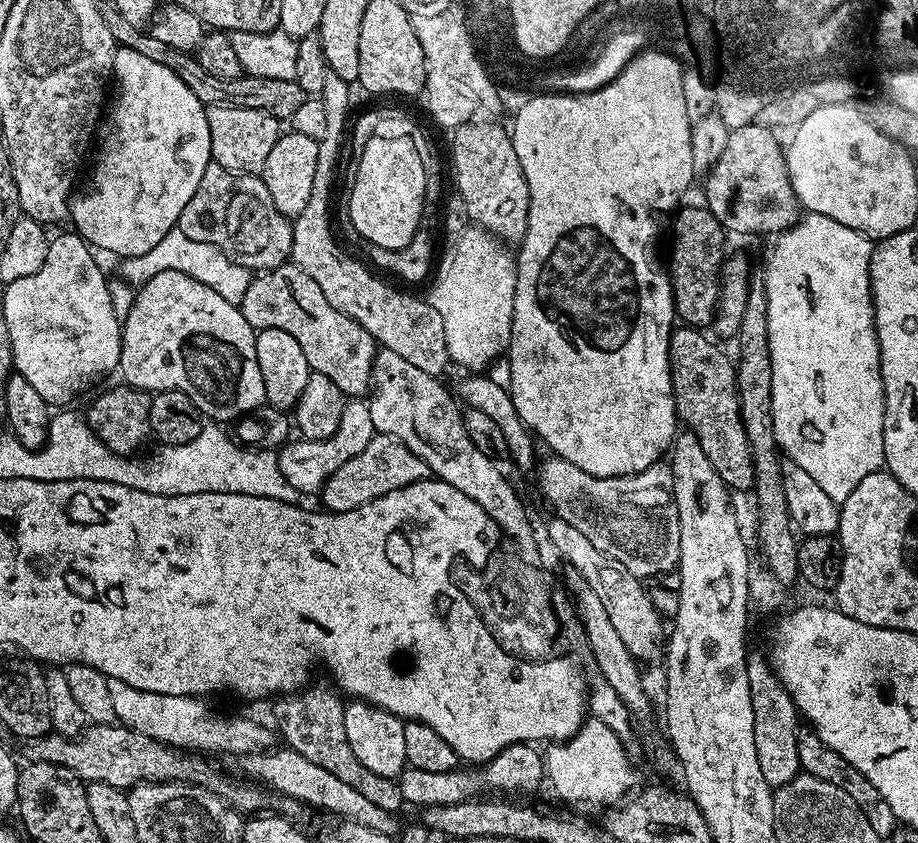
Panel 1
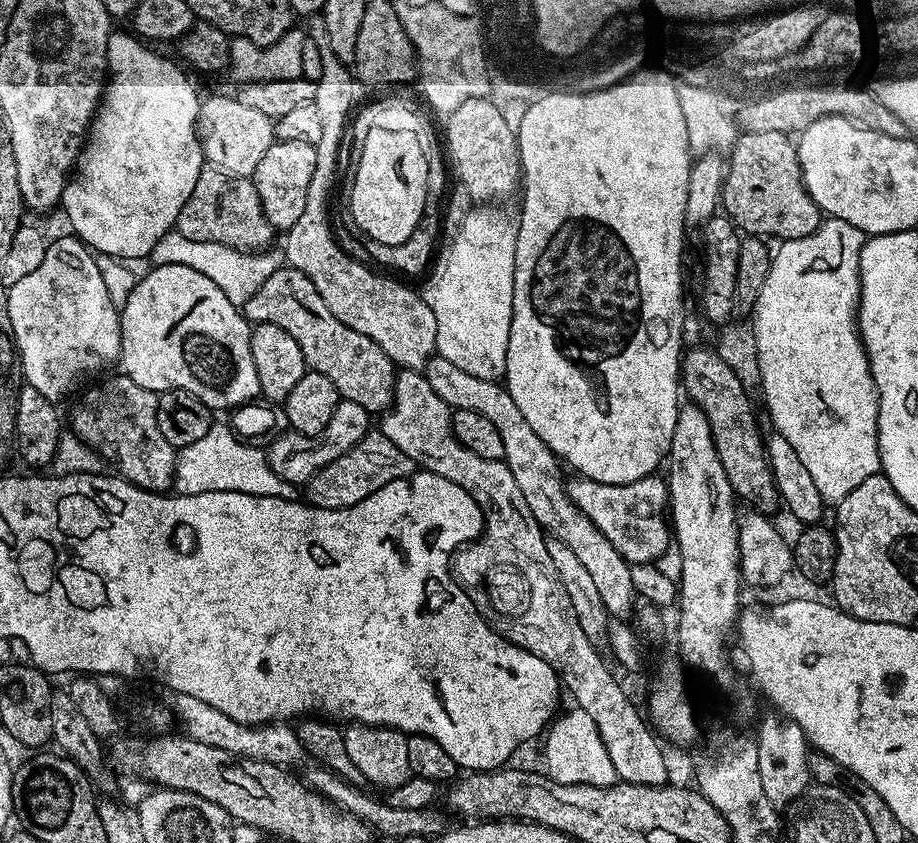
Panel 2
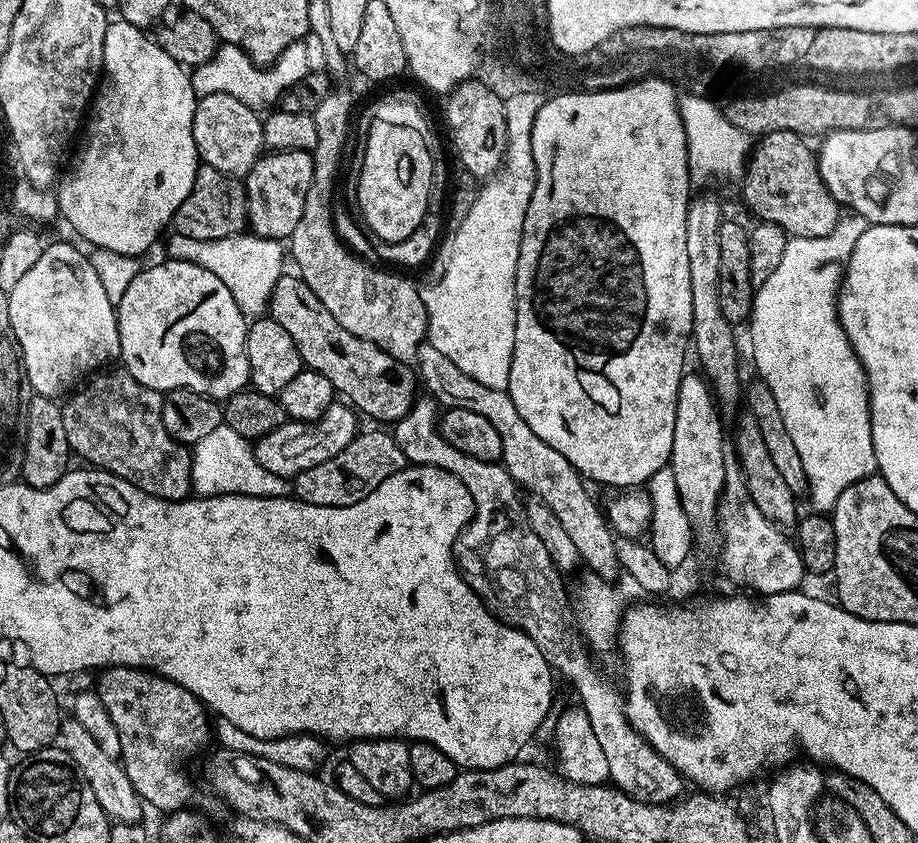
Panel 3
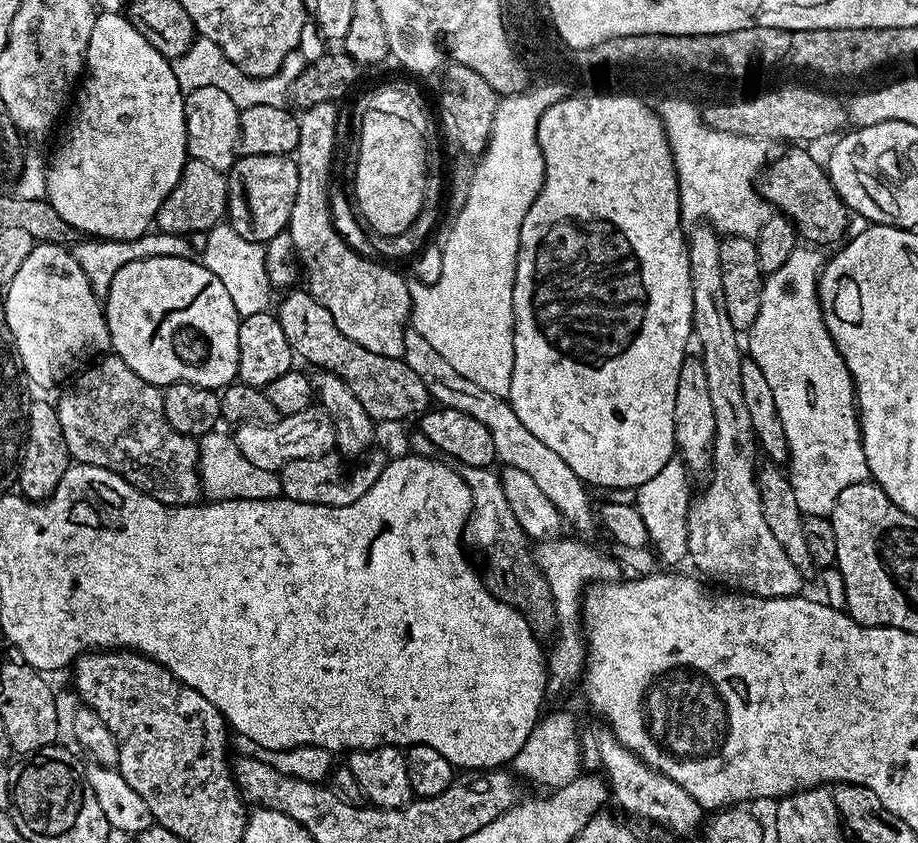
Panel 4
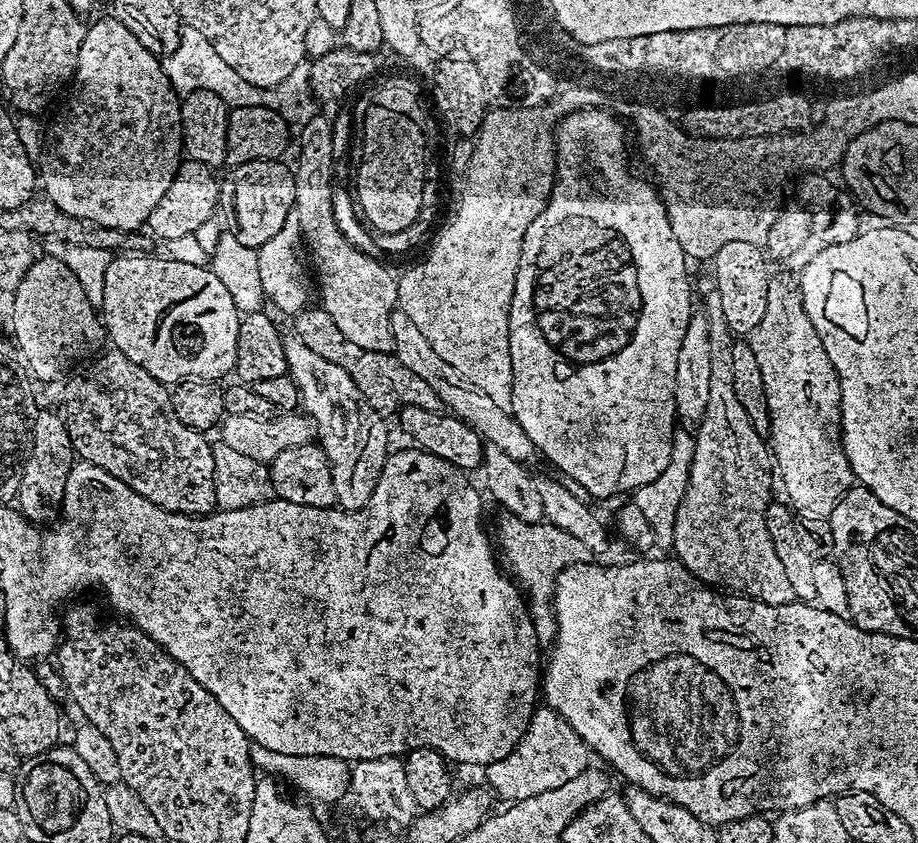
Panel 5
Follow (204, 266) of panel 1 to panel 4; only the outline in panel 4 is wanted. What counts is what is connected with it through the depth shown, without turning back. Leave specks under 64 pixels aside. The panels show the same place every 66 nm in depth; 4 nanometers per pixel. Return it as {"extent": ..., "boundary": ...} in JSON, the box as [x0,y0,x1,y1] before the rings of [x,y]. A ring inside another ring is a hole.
{"extent":[202,222,274,317],"boundary":[[[221,222],[212,229],[208,240],[204,244],[204,256],[202,263],[226,286],[226,294],[236,307],[236,313],[239,316],[246,317],[250,314],[262,314],[272,300],[274,289],[270,278],[268,277],[268,267],[266,266],[267,251],[265,245],[255,244],[238,234],[231,223]],[[209,239],[209,240],[208,240]]]}

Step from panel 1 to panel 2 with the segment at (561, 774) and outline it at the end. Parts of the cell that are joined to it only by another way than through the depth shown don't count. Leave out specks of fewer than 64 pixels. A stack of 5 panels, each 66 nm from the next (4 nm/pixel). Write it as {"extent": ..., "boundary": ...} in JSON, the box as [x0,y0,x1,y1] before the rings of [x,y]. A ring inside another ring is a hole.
{"extent":[544,706,618,788],"boundary":[[[572,706],[568,713],[557,715],[547,729],[544,740],[544,760],[548,763],[547,775],[563,784],[581,784],[582,786],[602,786],[609,788],[617,783],[618,777],[606,742],[598,734],[598,726],[586,710]]]}

